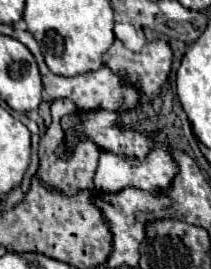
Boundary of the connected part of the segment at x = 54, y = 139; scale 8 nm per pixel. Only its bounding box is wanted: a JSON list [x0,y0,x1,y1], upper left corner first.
[38,99,100,194]

